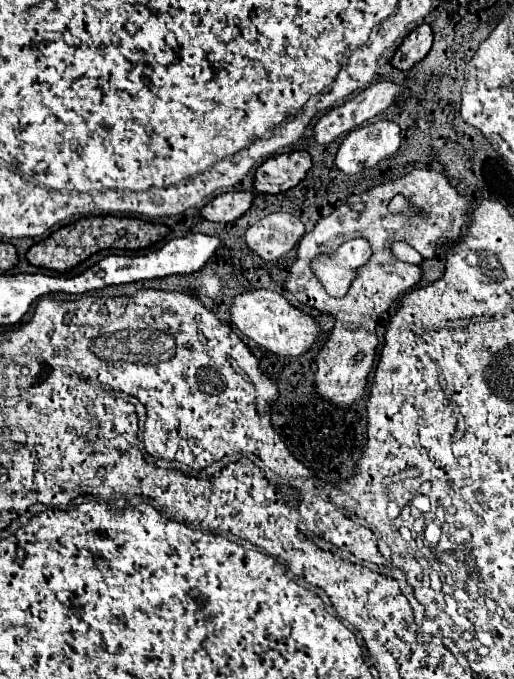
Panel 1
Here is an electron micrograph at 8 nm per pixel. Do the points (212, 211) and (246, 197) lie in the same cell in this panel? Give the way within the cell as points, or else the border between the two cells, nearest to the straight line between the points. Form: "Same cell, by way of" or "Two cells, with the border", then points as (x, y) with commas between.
Same cell, by way of (218, 215)

